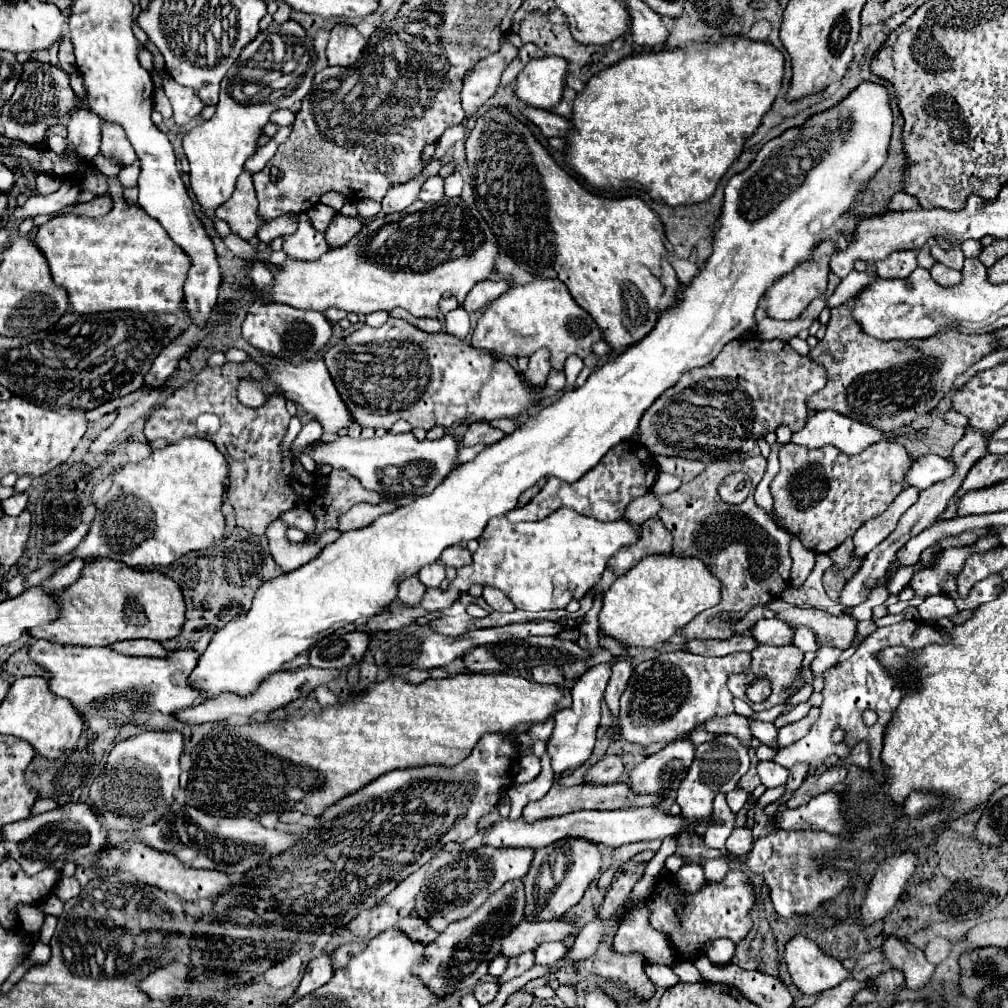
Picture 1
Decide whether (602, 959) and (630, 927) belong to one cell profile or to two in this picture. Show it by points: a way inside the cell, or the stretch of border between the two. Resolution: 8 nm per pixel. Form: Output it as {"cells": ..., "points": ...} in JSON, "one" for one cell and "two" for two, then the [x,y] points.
{"cells":"two","points":[[618,922],[619,927],[616,936],[613,940],[614,951],[618,953],[643,953],[646,956],[647,964]]}

